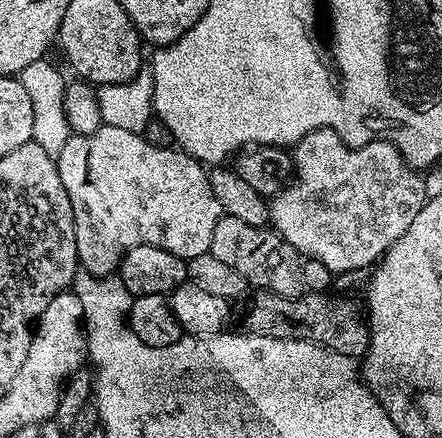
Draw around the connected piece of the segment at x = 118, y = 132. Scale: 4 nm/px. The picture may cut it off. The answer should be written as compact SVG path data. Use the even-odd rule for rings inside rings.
M101 123L92 133L69 135L55 157L62 186L66 186L74 210L76 259L79 267L91 276L113 275L119 269L122 257L139 244L170 250L170 254L185 262L212 247L214 226L218 226L222 211L208 181L205 165L179 147L159 148L143 138L139 132Z

